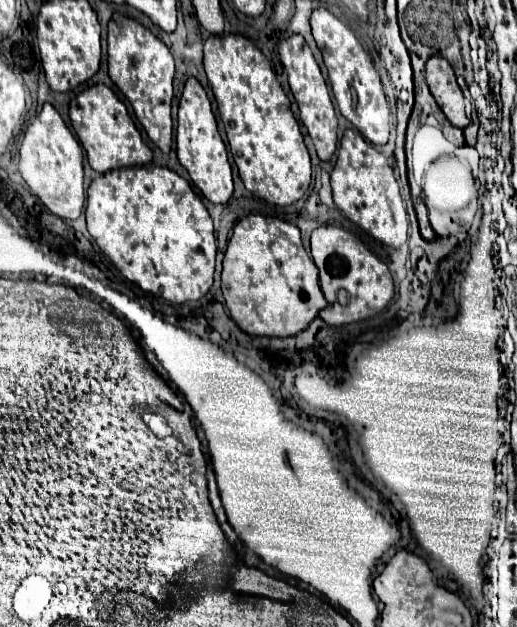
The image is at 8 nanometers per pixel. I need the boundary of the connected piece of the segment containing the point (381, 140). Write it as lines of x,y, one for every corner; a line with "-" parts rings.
316,8
312,12
312,34
314,40
322,52
328,80
332,86
332,94
336,98
340,114
350,120
362,136
372,144
386,144
390,134
390,106
386,102
380,76
370,60
370,56
364,52
362,44
356,40
350,28
346,28
334,14
330,14
326,8

